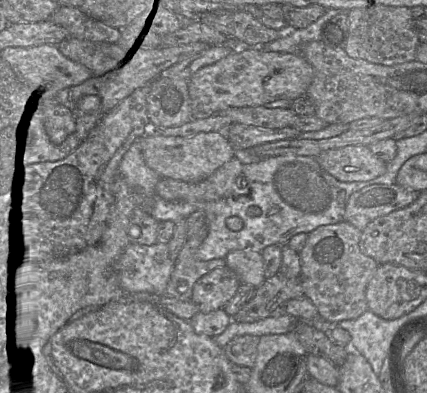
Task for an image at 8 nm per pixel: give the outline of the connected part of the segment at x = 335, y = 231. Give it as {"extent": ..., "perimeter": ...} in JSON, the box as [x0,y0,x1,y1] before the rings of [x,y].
{"extent":[299,221,379,323],"perimeter":[[[341,221],[320,226],[307,234],[305,245],[299,252],[304,296],[329,323],[356,319],[368,311],[366,290],[379,264],[361,252],[360,238],[360,230]]]}

